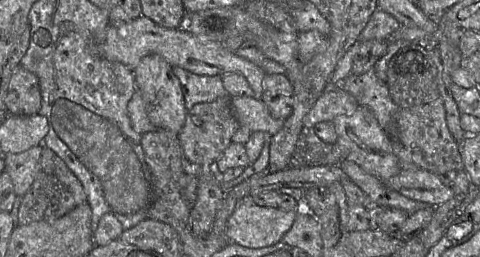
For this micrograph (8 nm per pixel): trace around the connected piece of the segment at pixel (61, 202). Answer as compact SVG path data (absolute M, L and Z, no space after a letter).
M44 147L35 180L22 198L17 226L38 221L55 220L86 202L87 195L81 181L54 151Z

